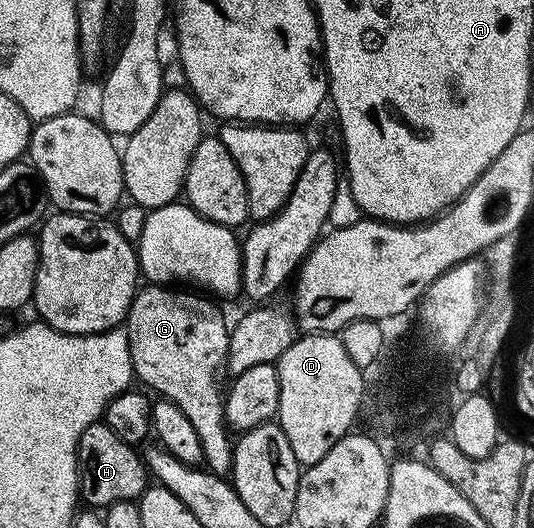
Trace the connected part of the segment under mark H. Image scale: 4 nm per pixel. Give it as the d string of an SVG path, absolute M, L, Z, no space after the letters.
M106 422L90 424L85 429L78 447L78 459L82 471L82 497L90 508L105 509L129 503L146 492L147 469L136 452L138 450Z

